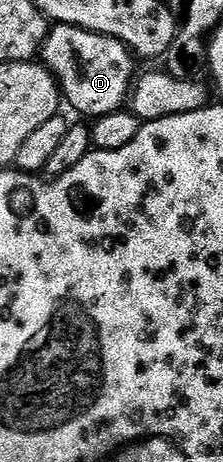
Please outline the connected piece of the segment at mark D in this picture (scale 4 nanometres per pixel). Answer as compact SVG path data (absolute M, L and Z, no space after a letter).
M54 24L49 30L47 39L45 40L44 47L41 48L39 54L40 60L43 62L46 69L53 72L53 78L57 81L57 86L61 89L62 98L70 105L77 113L82 113L83 116L89 117L85 119L96 119L103 115L111 115L112 113L122 112L126 108L129 94L133 88L133 82L135 80L135 72L133 73L133 61L135 62L134 54L128 47L125 46L122 41L115 39L114 37L108 37L107 35L99 35L95 31L87 31L86 29L80 29L74 25L59 25Z

